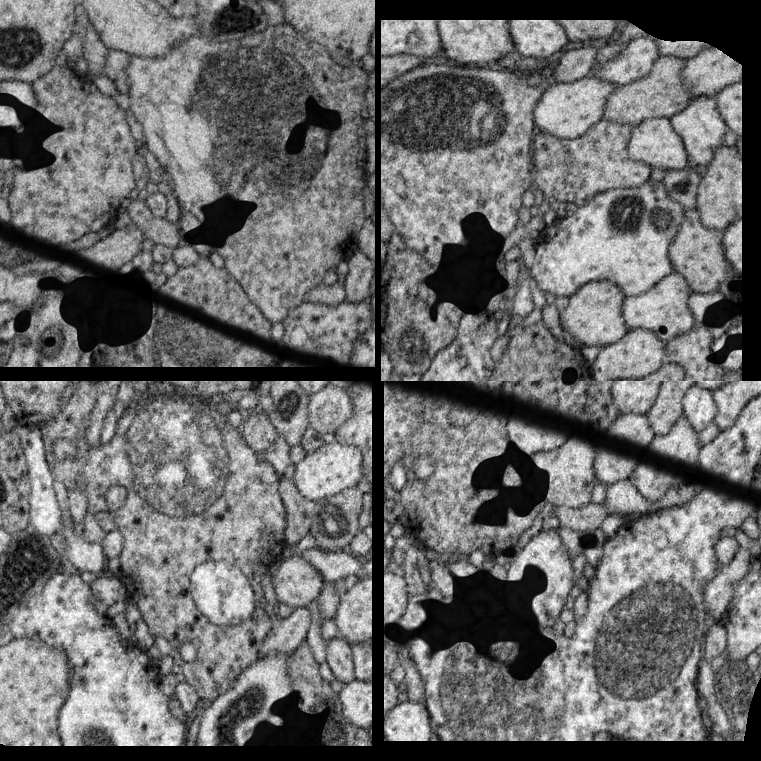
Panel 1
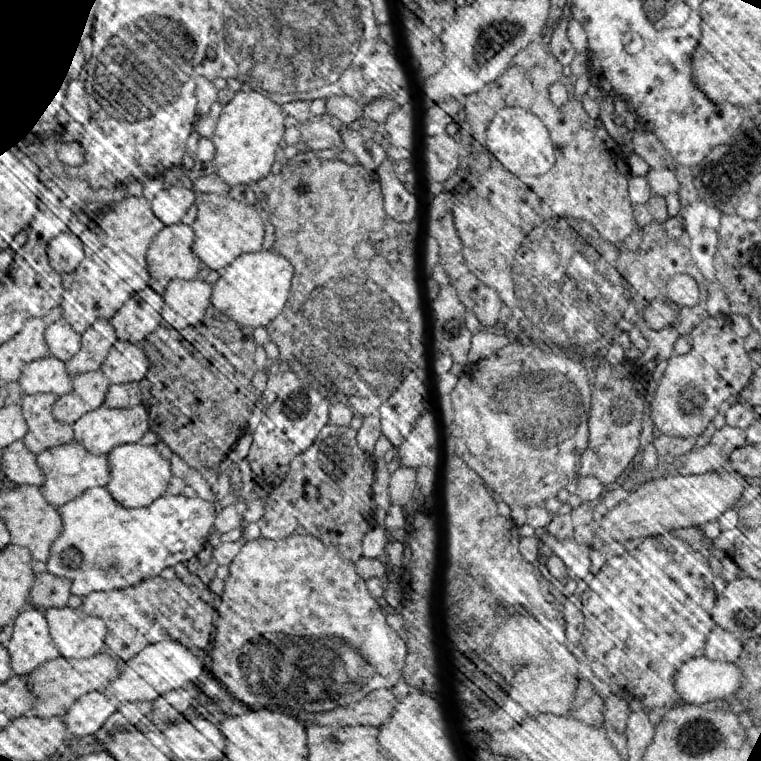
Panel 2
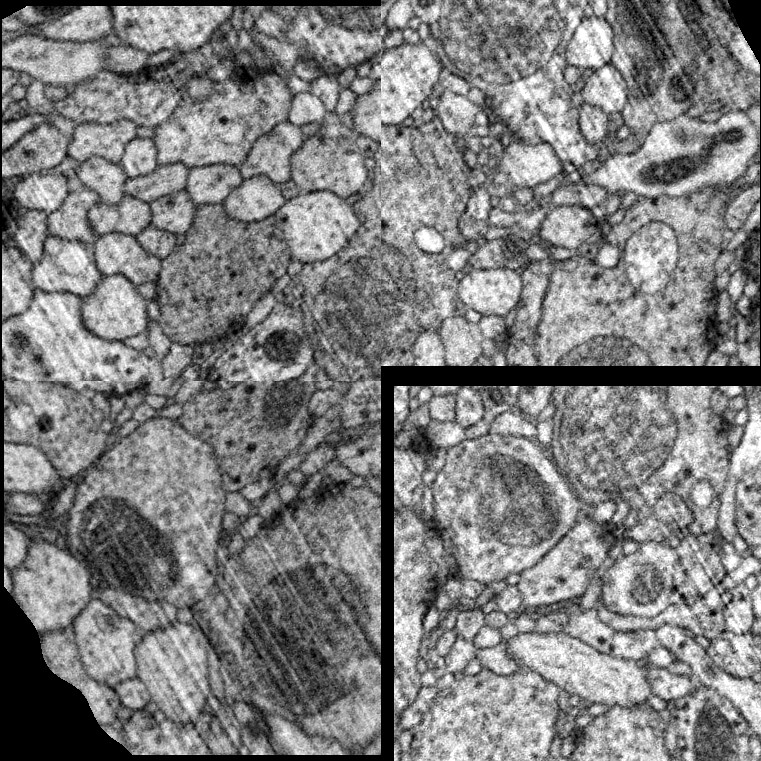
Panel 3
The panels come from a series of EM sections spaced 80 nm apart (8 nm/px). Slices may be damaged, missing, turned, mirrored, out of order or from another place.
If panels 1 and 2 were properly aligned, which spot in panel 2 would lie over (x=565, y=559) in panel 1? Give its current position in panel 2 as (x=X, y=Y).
(x=228, y=151)

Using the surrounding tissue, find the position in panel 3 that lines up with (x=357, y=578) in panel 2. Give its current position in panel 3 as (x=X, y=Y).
(x=226, y=507)

